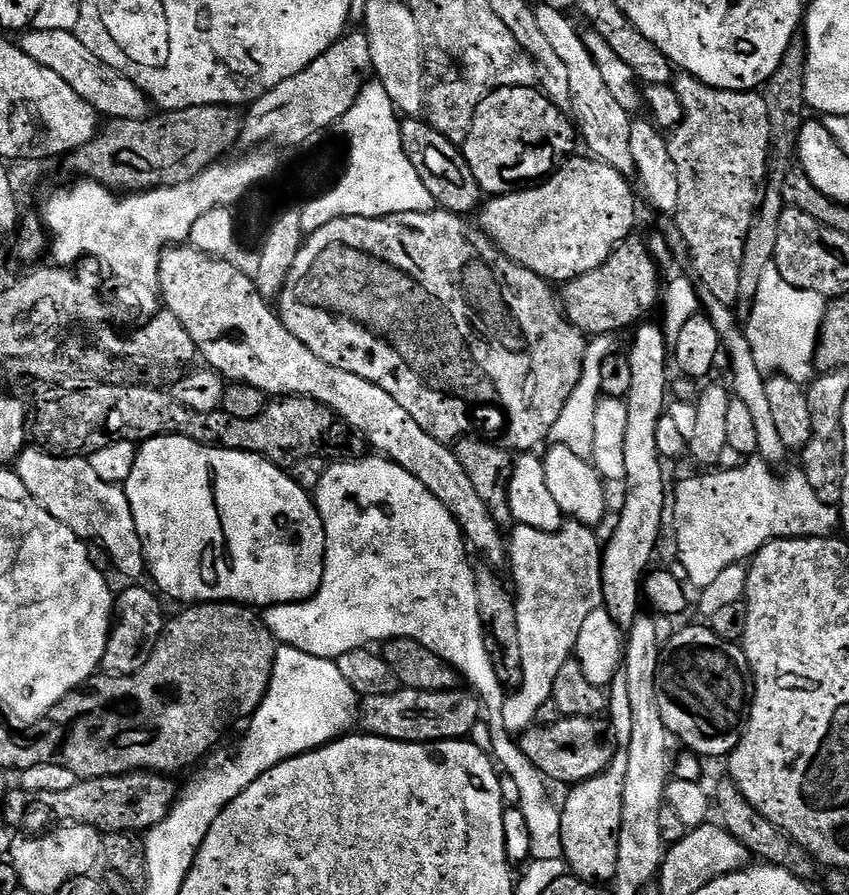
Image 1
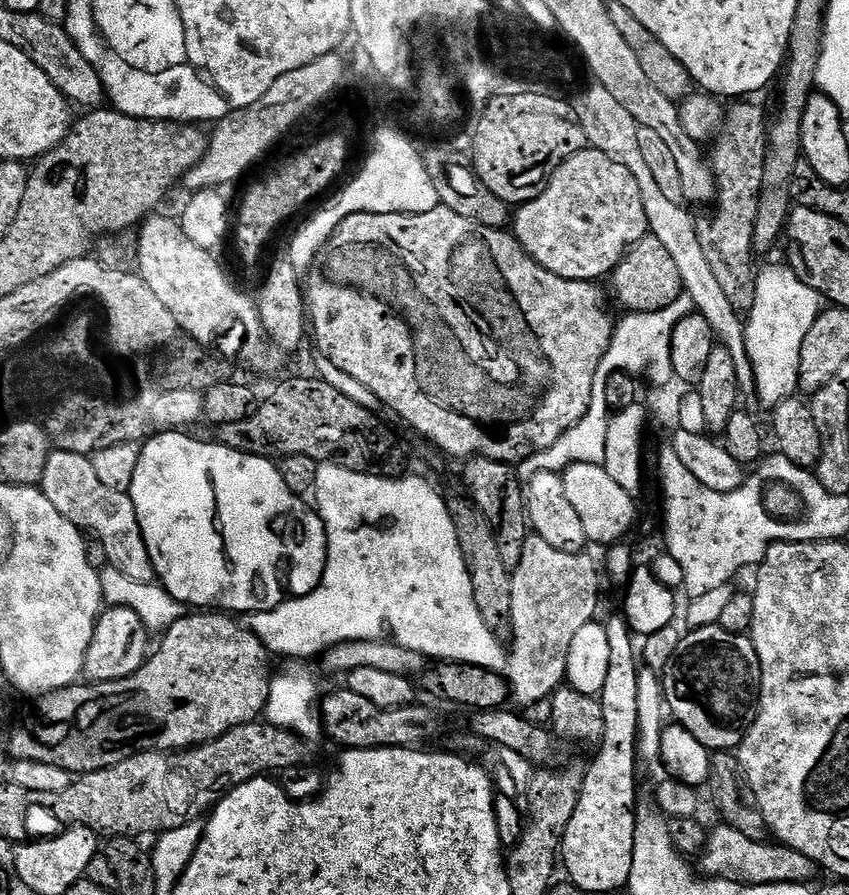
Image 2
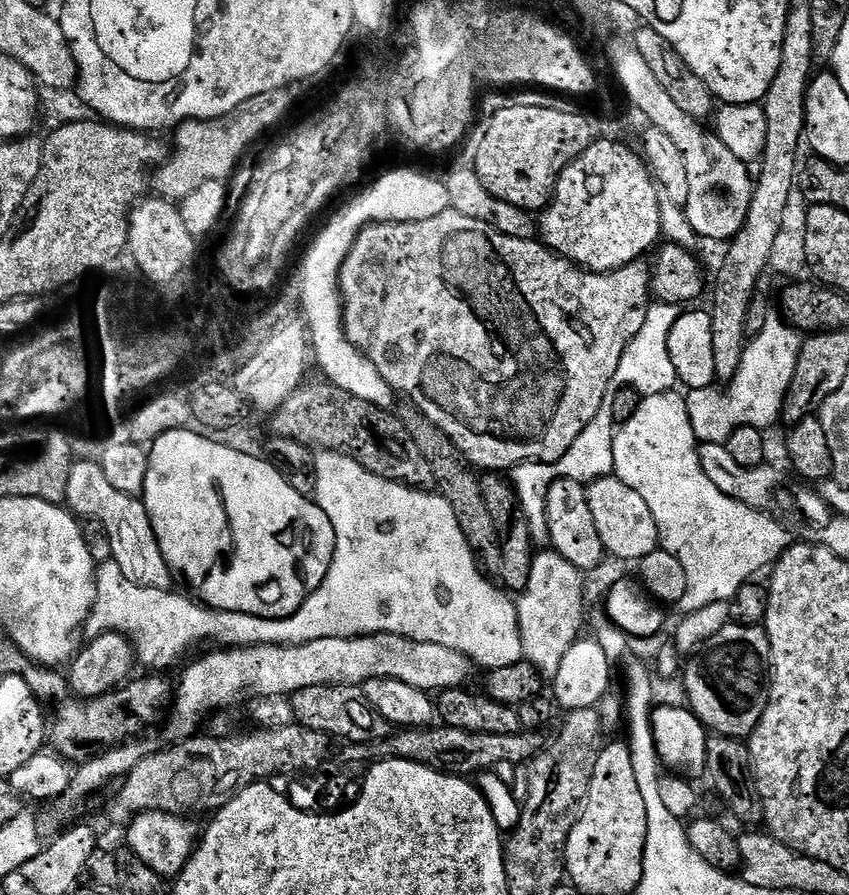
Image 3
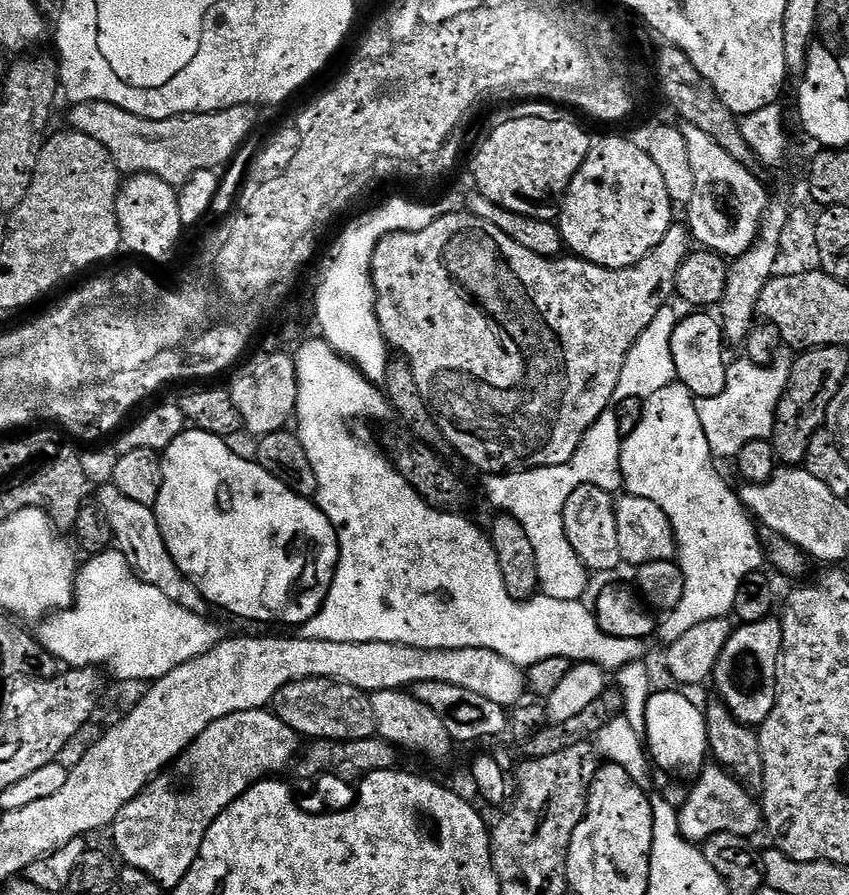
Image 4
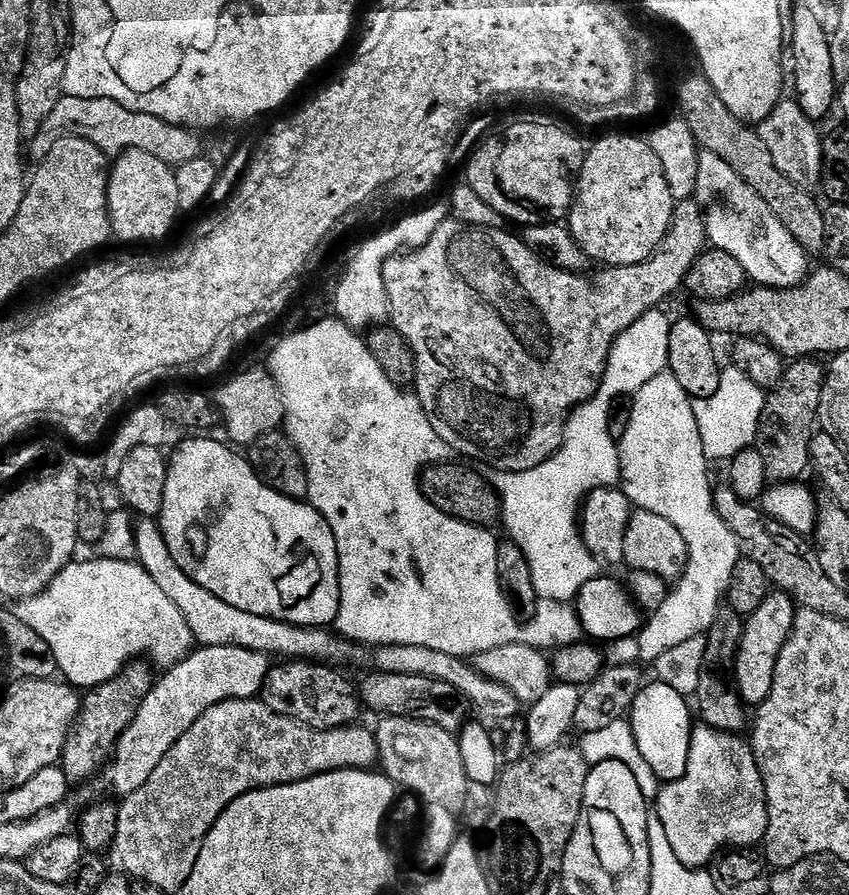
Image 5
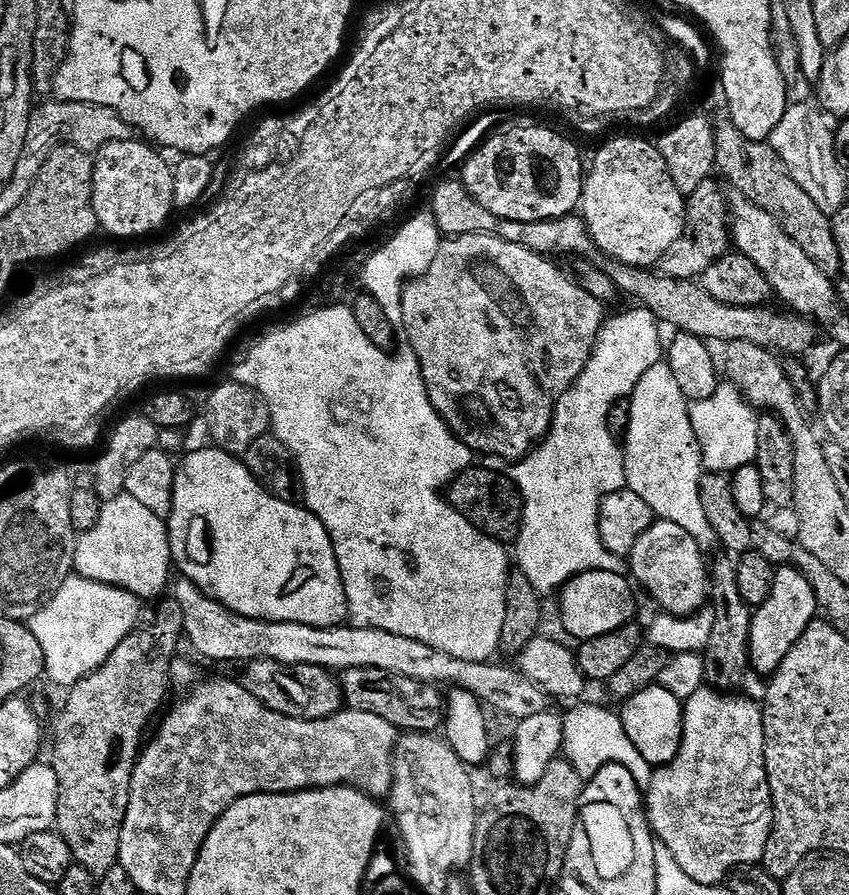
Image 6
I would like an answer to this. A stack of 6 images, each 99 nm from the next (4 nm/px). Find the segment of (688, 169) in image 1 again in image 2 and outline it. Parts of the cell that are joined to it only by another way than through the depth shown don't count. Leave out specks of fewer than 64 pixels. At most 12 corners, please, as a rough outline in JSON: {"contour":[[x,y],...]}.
{"contour":[[736,102],[710,148],[716,198],[696,221],[741,314],[754,306],[754,218],[770,120]]}

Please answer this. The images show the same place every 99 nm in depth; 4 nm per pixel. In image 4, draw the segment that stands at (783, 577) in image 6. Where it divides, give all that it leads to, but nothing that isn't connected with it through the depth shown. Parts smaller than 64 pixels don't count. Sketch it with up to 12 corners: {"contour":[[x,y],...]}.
{"contour":[[779,619],[741,623],[712,670],[719,703],[759,726],[774,710]]}

